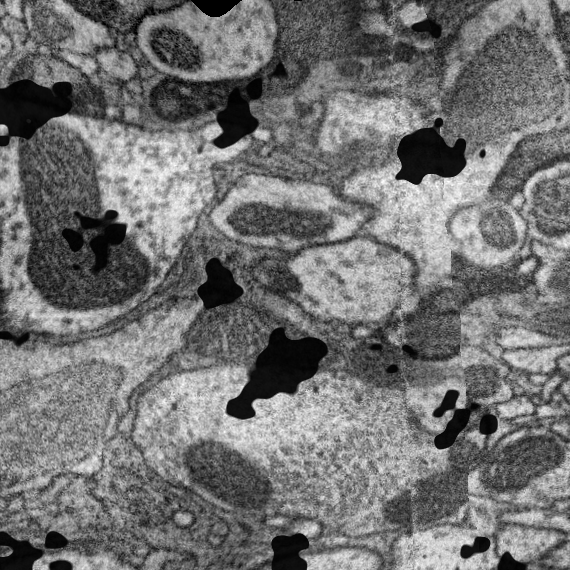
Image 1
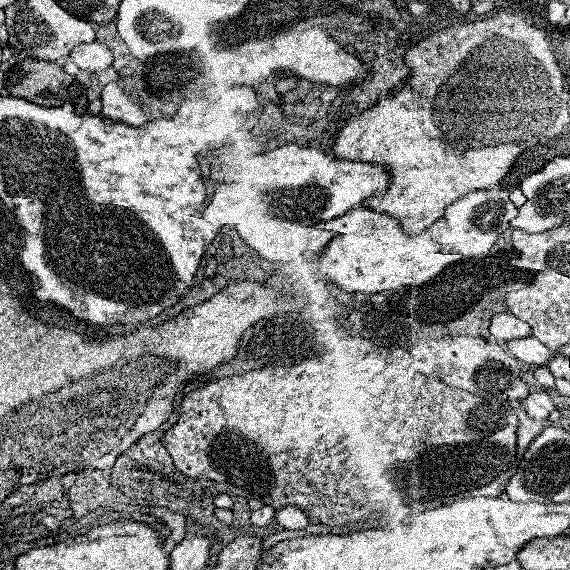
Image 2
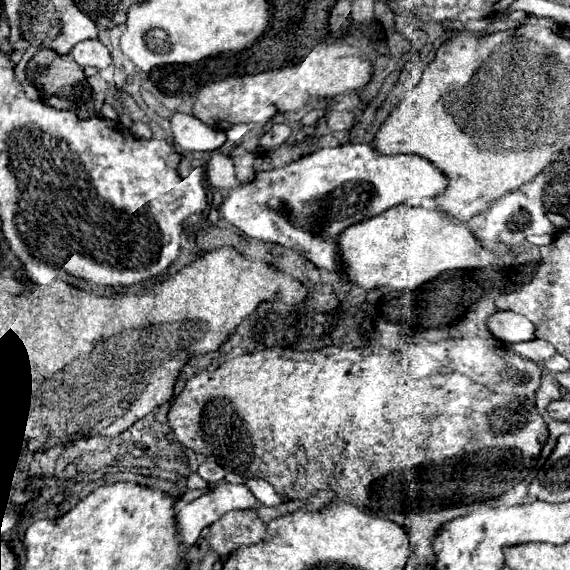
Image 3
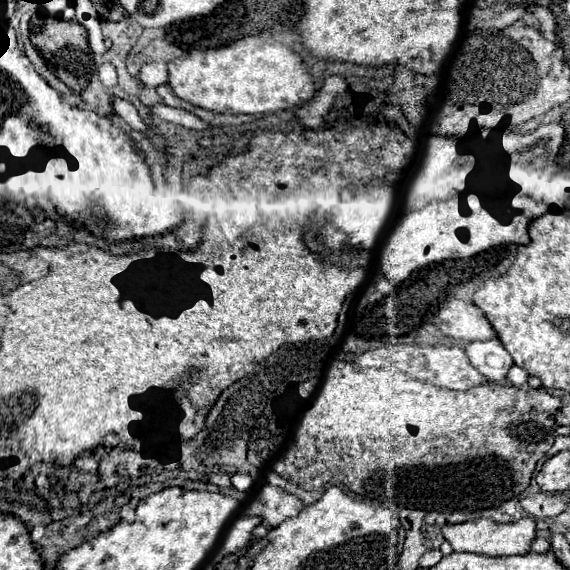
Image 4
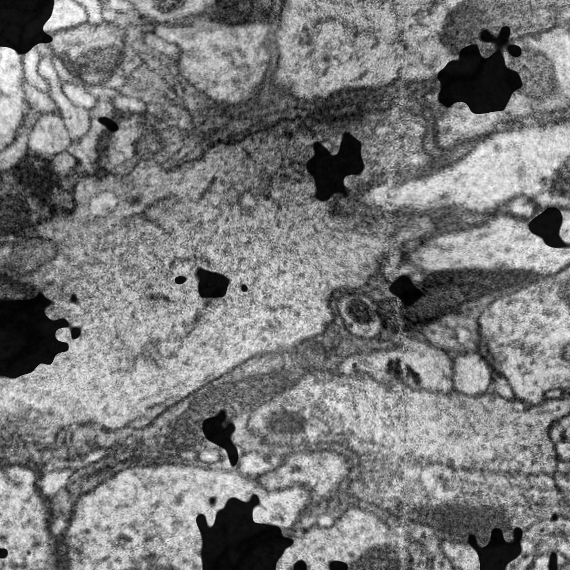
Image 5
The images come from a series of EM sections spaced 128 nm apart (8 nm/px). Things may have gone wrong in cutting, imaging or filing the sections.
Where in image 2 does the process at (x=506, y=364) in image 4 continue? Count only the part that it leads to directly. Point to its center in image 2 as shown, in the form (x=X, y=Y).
(x=530, y=350)

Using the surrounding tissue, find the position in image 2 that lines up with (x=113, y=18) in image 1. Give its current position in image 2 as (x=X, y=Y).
(x=98, y=15)

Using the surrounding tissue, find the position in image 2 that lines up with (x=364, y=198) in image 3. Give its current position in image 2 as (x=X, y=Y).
(x=333, y=201)

